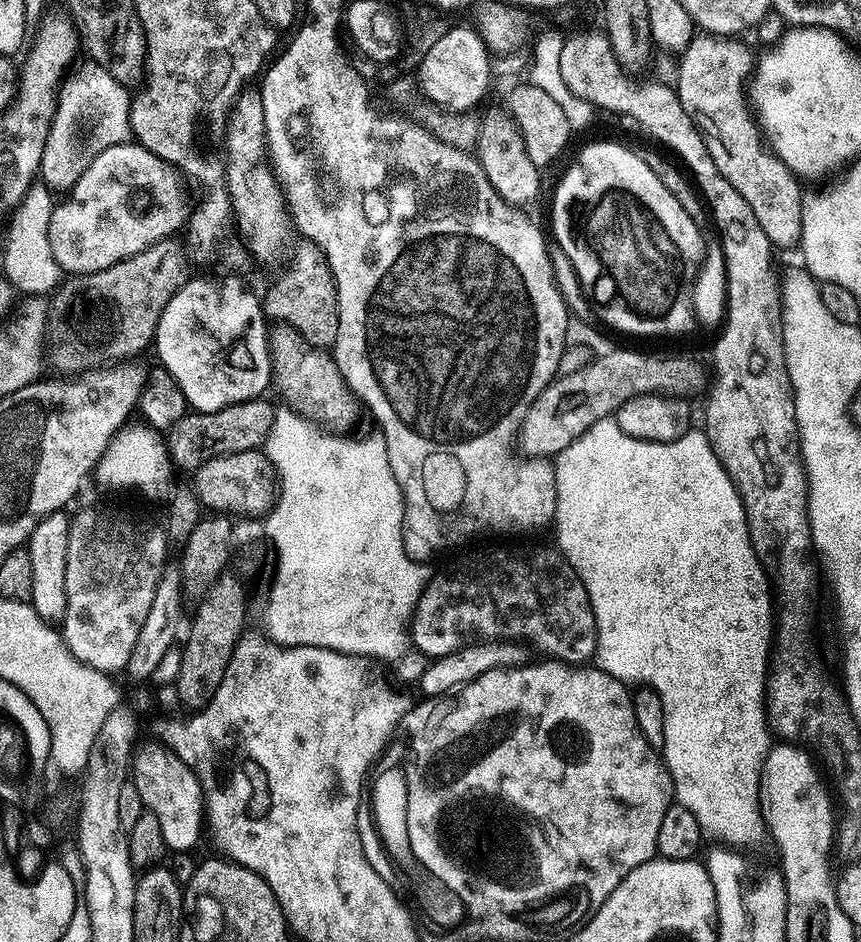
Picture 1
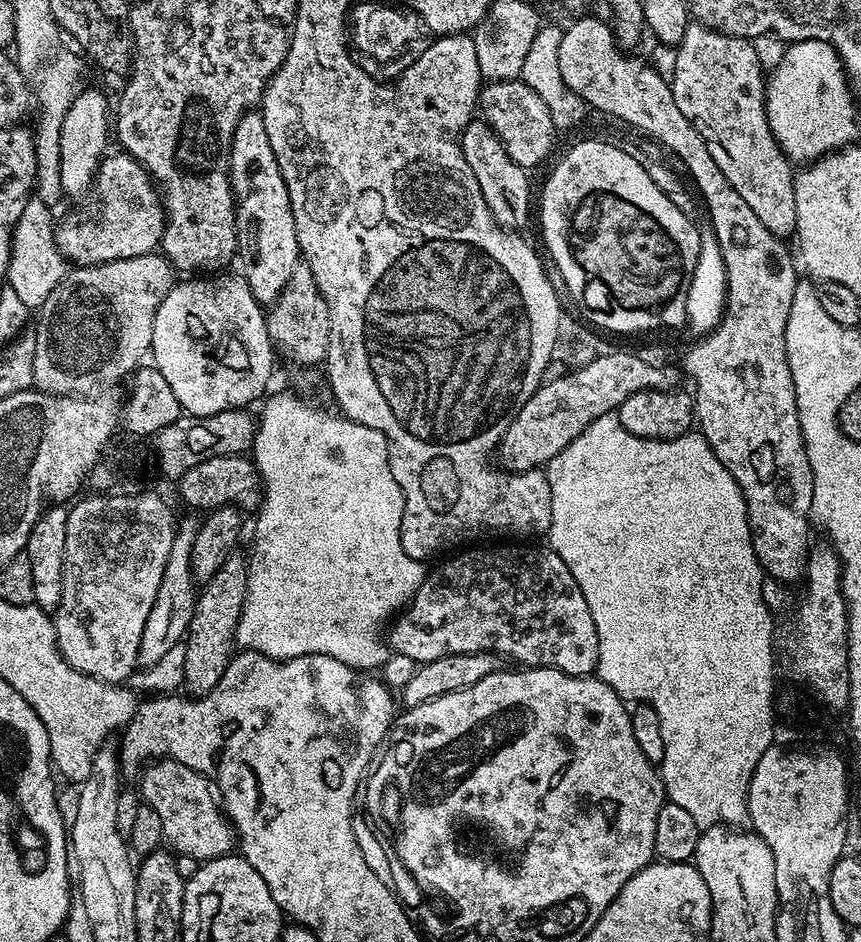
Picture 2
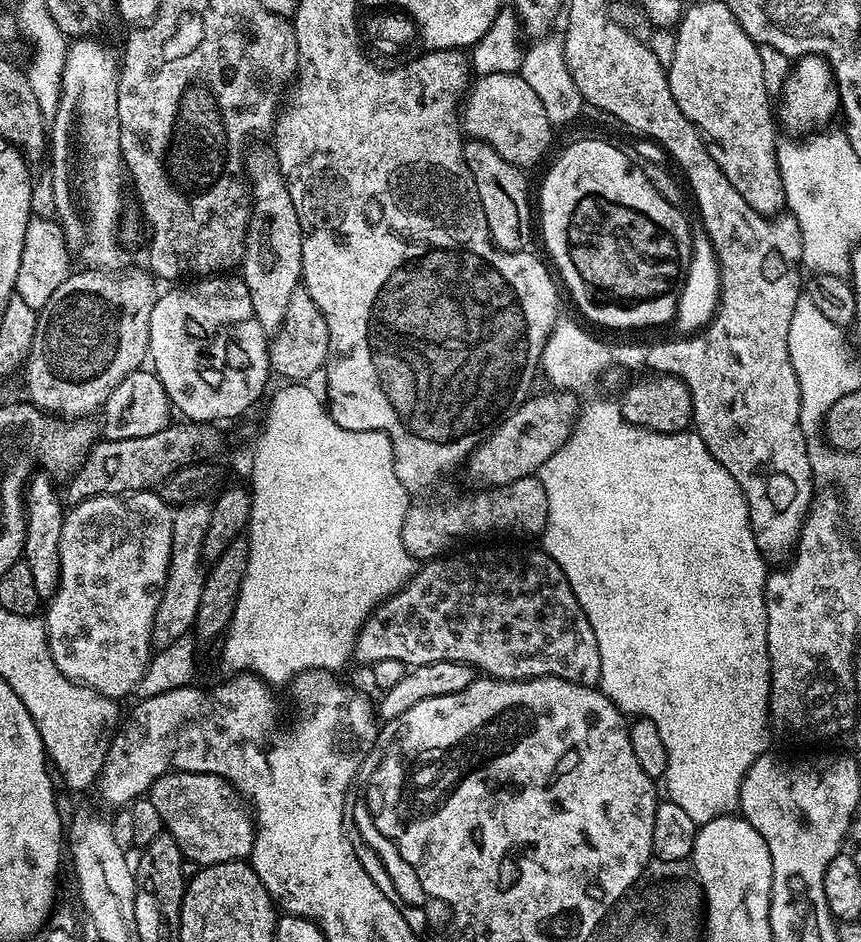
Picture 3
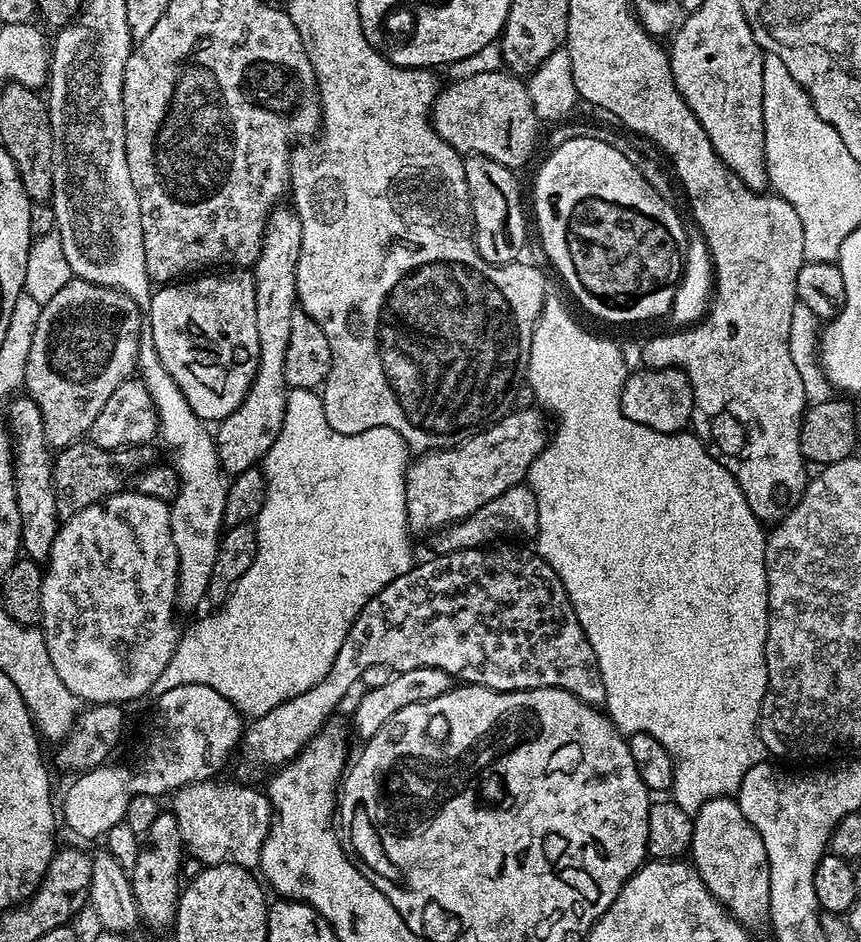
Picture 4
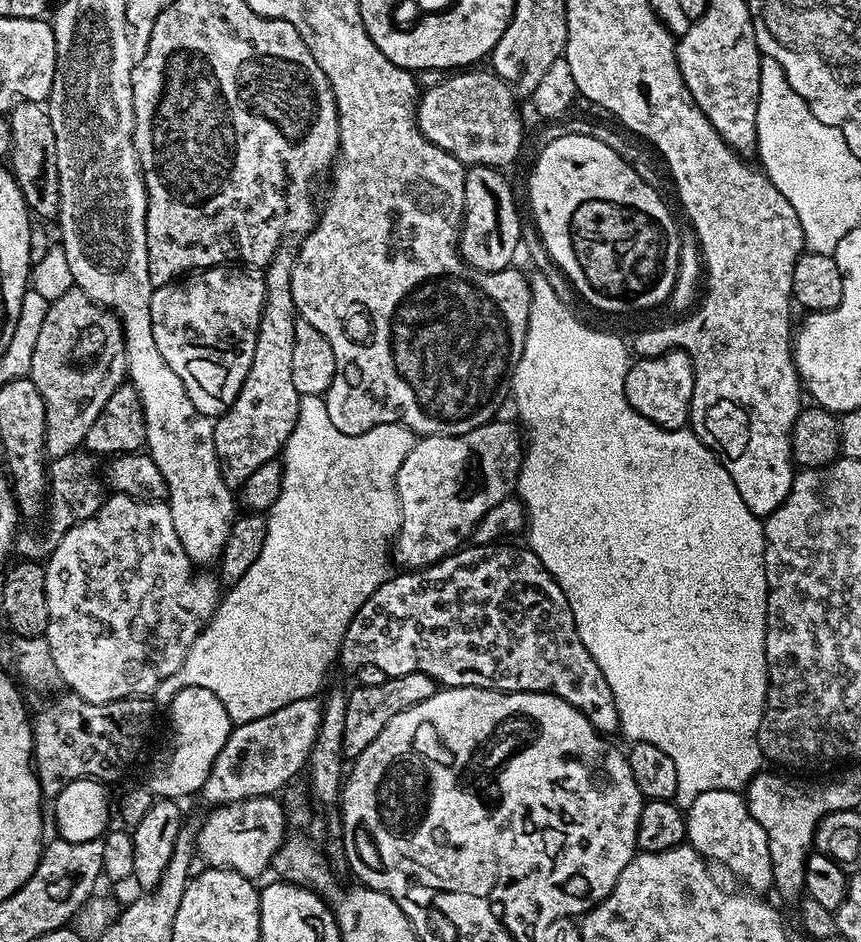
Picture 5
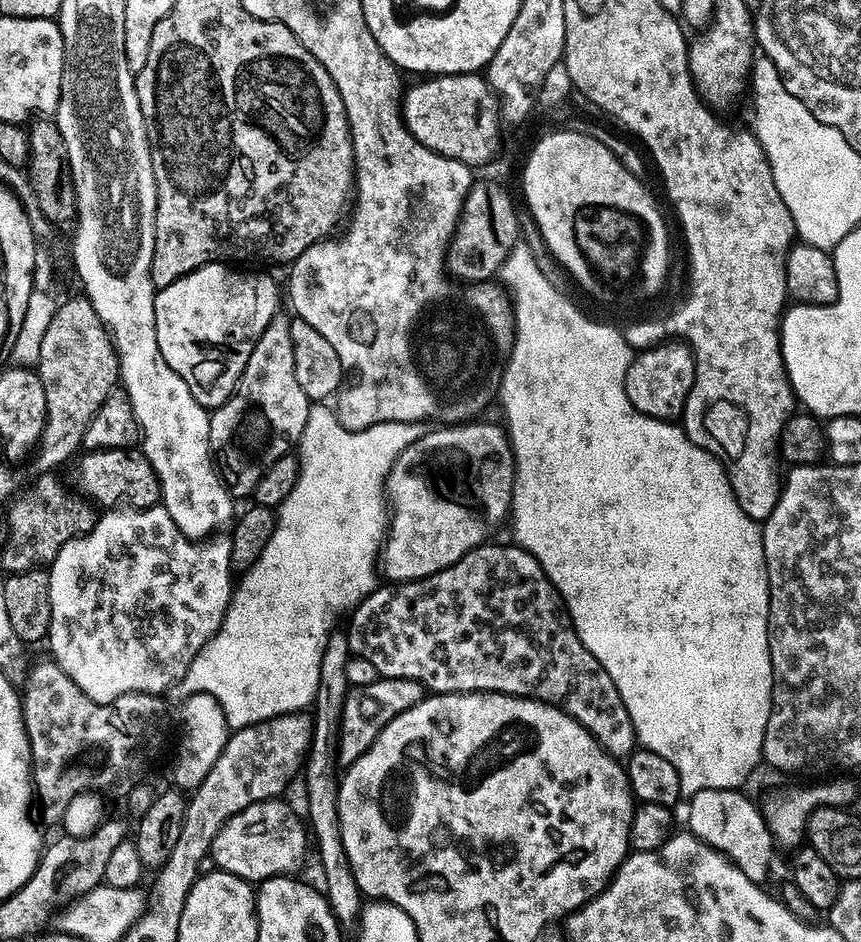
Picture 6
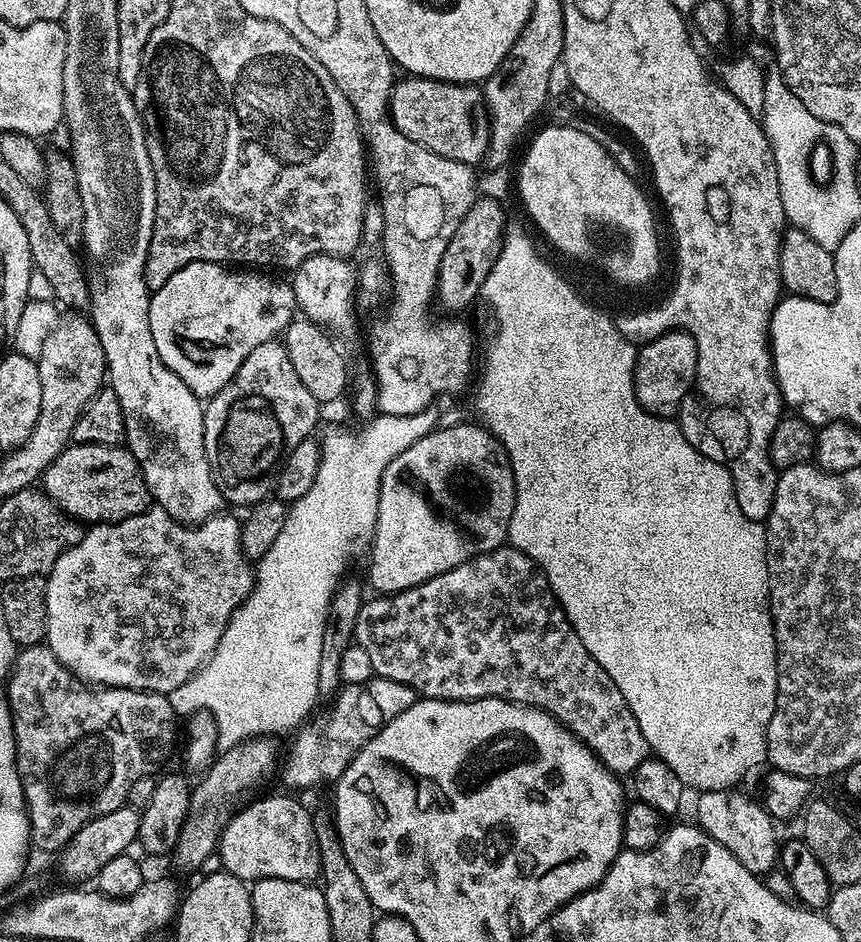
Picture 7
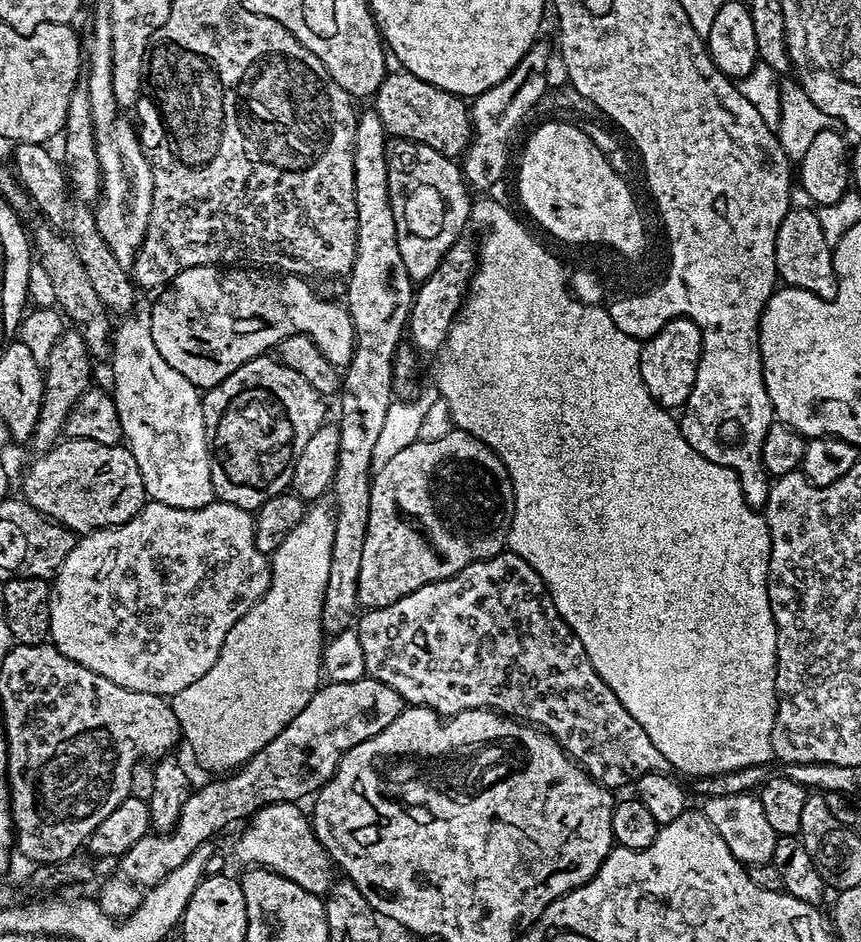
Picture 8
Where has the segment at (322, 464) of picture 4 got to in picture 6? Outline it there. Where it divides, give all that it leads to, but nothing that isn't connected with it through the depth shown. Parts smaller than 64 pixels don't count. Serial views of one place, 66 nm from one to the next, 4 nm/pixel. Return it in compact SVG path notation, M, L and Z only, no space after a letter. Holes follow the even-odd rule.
M316 402L309 407L306 426L302 430L298 445L300 473L294 482L294 490L290 490L290 494L278 506L274 534L270 538L270 542L266 542L266 550L262 550L260 557L241 575L244 576L241 580L239 577L222 626L212 636L212 641L206 646L202 646L202 650L196 655L194 662L190 662L186 674L182 674L180 681L168 687L166 696L169 701L183 702L199 692L209 692L218 702L218 706L222 706L222 714L226 718L229 729L232 730L254 726L256 723L266 722L268 719L278 718L280 715L303 712L311 705L318 690L318 670L322 670L322 654L326 650L330 634L337 631L339 624L336 623L339 622L340 615L343 612L344 615L351 613L352 609L358 607L378 587L378 581L376 581L376 576L378 580L378 557L390 527L390 508L386 503L386 485L390 470L402 451L401 445L384 444L383 438L380 437L383 432L386 432L383 424L363 428L360 432L351 432L342 426L335 411L327 403Z

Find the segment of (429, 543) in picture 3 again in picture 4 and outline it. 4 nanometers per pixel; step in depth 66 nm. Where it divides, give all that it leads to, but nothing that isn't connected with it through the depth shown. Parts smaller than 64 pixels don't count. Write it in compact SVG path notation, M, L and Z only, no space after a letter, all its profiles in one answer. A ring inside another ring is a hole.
M523 483L515 484L510 490L498 494L486 506L474 510L464 520L449 524L437 531L432 540L432 552L443 554L445 552L461 552L467 548L479 548L491 545L499 536L528 536L535 537L538 530L538 502L534 498L532 489Z

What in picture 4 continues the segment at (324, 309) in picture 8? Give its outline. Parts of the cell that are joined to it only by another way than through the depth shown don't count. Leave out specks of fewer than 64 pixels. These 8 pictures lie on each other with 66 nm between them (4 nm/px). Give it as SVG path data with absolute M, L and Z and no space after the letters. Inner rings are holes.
M200 274L192 278L197 280L169 282L157 287L151 293L146 308L146 324L152 327L150 335L158 350L160 365L168 371L170 378L174 378L178 390L190 404L190 410L205 422L224 420L240 405L242 398L246 398L258 366L258 322L254 322L254 282L251 275L240 274L237 280L212 275L216 274Z

